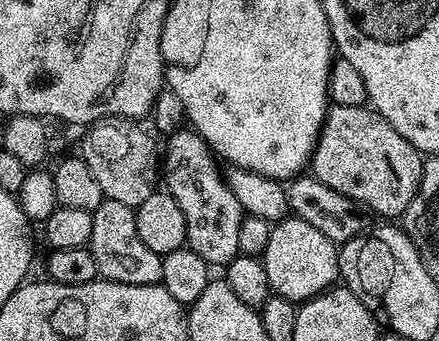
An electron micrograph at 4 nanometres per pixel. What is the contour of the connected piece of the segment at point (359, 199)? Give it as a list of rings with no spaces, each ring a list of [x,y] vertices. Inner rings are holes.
[[[331,105],[323,120],[315,152],[311,154],[309,169],[325,187],[333,187],[333,191],[345,195],[356,206],[372,209],[383,219],[399,219],[417,195],[423,163],[419,150],[397,135],[391,124],[374,109],[362,105]]]

